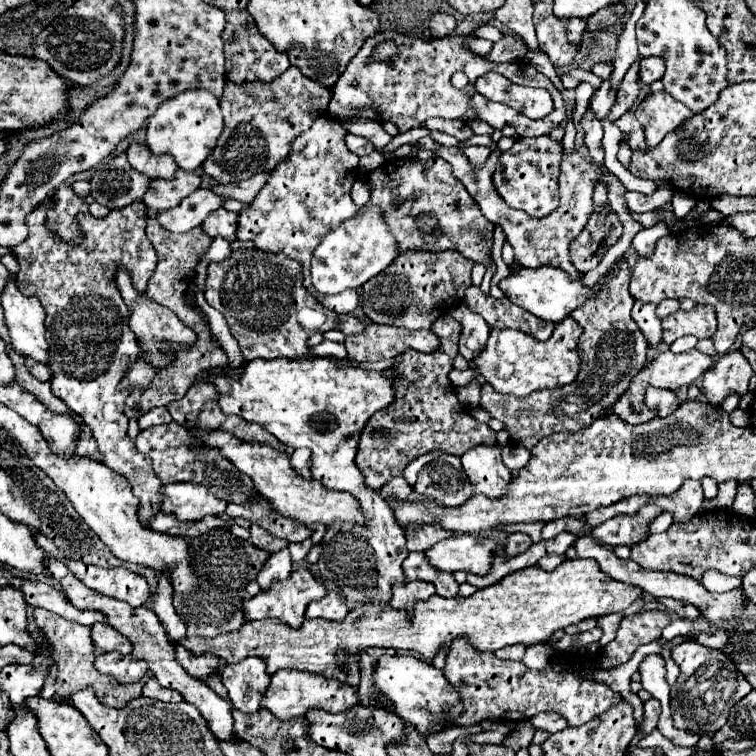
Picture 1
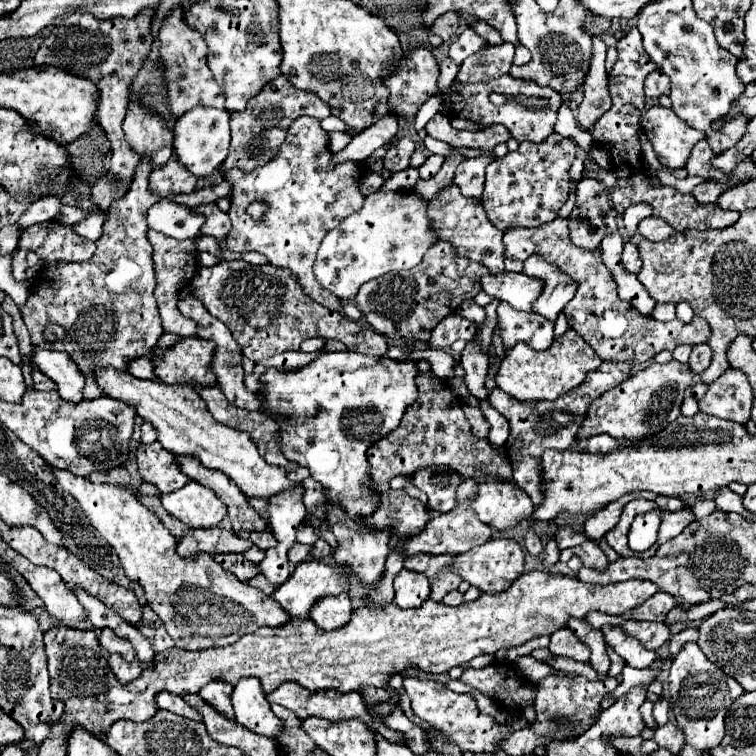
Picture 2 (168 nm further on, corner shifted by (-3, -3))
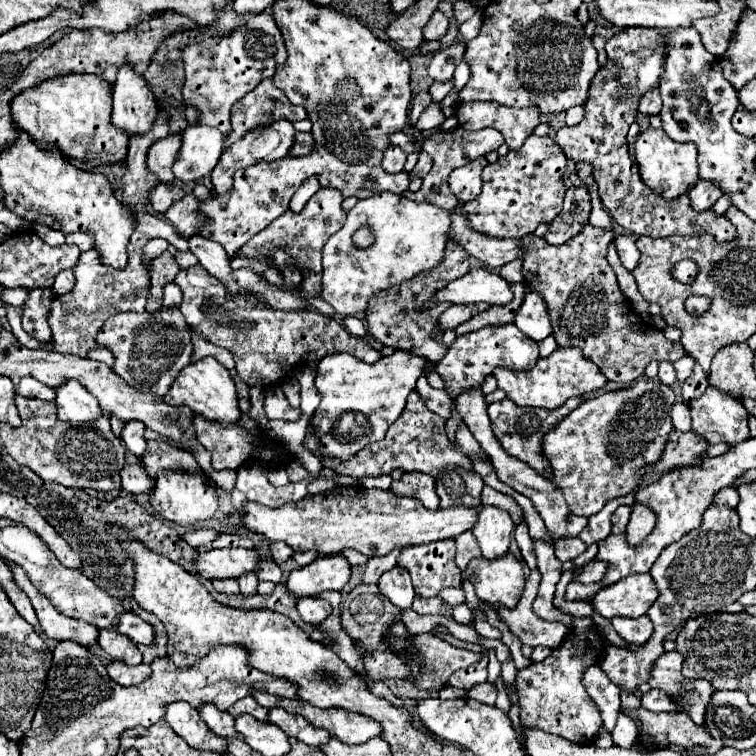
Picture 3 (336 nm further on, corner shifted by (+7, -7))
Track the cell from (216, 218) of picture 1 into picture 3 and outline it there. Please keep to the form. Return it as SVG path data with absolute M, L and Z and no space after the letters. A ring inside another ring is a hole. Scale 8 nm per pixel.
M188 193L188 195L184 195L184 199L180 199L178 203L174 203L166 213L164 213L164 217L176 227L176 231L182 235L182 237L190 237L190 235L194 235L196 231L198 231L198 227L202 225L202 223L206 223L208 219L202 215L202 213L198 213L196 211L198 209L198 199L192 195L192 193Z

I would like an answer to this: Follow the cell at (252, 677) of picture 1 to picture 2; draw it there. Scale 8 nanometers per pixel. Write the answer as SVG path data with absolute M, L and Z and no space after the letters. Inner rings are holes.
M258 677L240 679L234 685L232 705L236 721L258 735L276 737L278 731L282 729L282 721L272 713Z

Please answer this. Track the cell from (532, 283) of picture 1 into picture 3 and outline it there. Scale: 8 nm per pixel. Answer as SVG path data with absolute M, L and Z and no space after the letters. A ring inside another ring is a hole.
M476 267L468 271L468 275L448 283L440 289L434 299L430 299L422 309L430 309L436 303L450 303L450 305L470 305L470 303L490 303L502 305L512 301L510 283L504 281L498 273L490 273L486 267Z

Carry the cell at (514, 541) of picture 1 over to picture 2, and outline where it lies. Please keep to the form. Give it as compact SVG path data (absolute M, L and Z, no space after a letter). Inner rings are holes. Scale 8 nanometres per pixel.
M534 531L526 533L526 543L524 545L526 545L526 551L530 555L538 555L542 551L542 541L540 541L540 537Z

